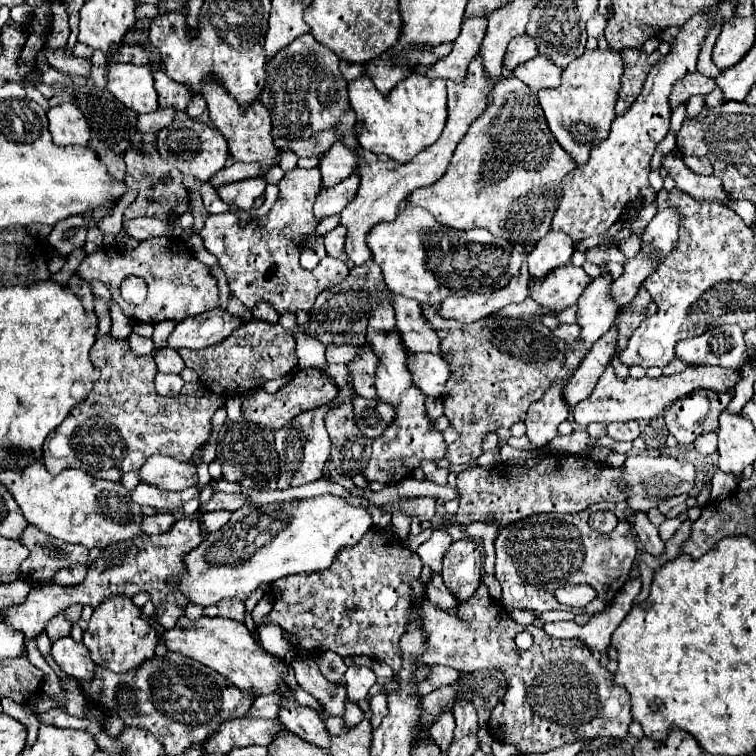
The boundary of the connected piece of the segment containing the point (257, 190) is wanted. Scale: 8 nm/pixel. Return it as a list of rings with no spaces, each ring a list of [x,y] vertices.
[[[244,179],[236,183],[226,183],[218,189],[220,199],[228,199],[228,203],[234,203],[242,209],[250,209],[254,199],[264,193],[266,181],[264,179]]]

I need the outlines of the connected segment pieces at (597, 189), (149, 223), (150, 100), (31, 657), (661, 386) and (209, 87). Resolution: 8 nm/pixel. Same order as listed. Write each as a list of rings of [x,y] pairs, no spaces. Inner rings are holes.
[[[702,13],[694,15],[680,29],[670,53],[650,69],[640,97],[634,101],[628,113],[614,119],[608,139],[590,151],[588,163],[576,167],[562,179],[560,183],[562,201],[556,209],[550,229],[564,231],[566,235],[570,235],[574,243],[580,243],[588,235],[602,235],[604,231],[608,231],[614,223],[622,219],[622,213],[628,207],[646,205],[654,201],[656,191],[648,183],[648,173],[652,153],[668,133],[670,125],[668,95],[678,79],[696,71],[700,43],[704,41],[708,27],[710,27],[708,17]]]
[[[138,217],[138,219],[130,219],[130,221],[124,221],[124,227],[122,227],[132,239],[138,239],[138,241],[144,241],[148,237],[162,237],[162,235],[168,235],[172,233],[168,223],[160,221],[160,219],[150,219],[150,217]]]
[[[110,63],[106,79],[106,89],[128,109],[136,113],[152,113],[158,109],[158,95],[154,89],[150,67],[132,63]]]
[[[30,639],[30,643],[28,643],[26,647],[28,647],[28,661],[30,661],[34,667],[38,667],[38,669],[44,669],[48,663],[44,661],[42,653],[38,651],[38,647],[36,647],[36,641],[34,641],[34,639]]]
[[[608,367],[602,377],[596,383],[596,389],[592,395],[584,401],[580,401],[572,411],[574,411],[574,421],[582,427],[588,427],[590,423],[626,423],[626,421],[638,421],[638,423],[648,423],[648,419],[656,419],[664,413],[666,407],[670,407],[676,399],[696,391],[696,389],[716,389],[716,391],[728,391],[732,385],[740,379],[740,371],[736,369],[724,369],[724,367],[688,367],[682,373],[676,373],[672,377],[642,377],[642,379],[618,379],[614,375],[614,369]]]
[[[212,81],[204,83],[204,99],[208,103],[210,123],[226,139],[230,157],[234,157],[236,161],[244,161],[244,163],[254,163],[256,161],[256,163],[260,163],[260,169],[266,173],[276,163],[276,155],[278,155],[278,149],[274,147],[274,139],[270,135],[272,123],[270,123],[270,115],[268,115],[266,107],[260,101],[256,101],[246,111],[242,111],[236,105],[236,101],[232,99],[232,95],[228,95],[224,91],[224,87],[216,81],[214,83]]]

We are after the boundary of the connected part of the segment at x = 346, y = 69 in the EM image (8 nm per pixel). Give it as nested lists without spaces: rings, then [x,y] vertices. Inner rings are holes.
[[[342,61],[340,63],[340,73],[344,75],[344,79],[346,79],[346,83],[350,83],[352,79],[356,79],[358,75],[362,75],[362,65],[352,65],[352,63],[348,63],[348,61]]]

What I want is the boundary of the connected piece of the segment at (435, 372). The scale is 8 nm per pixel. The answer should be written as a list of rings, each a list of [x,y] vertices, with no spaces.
[[[410,353],[406,367],[412,375],[412,383],[426,397],[440,397],[444,391],[444,383],[450,377],[448,363],[434,353]]]

